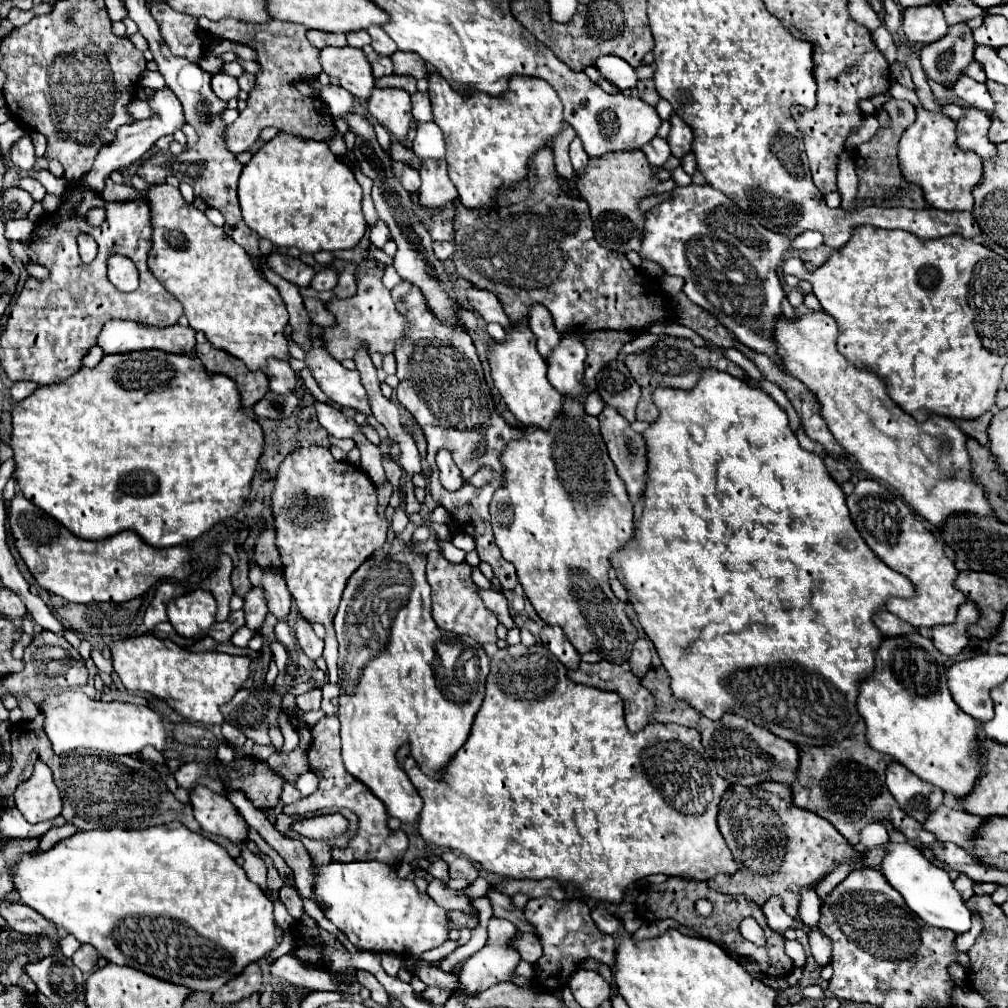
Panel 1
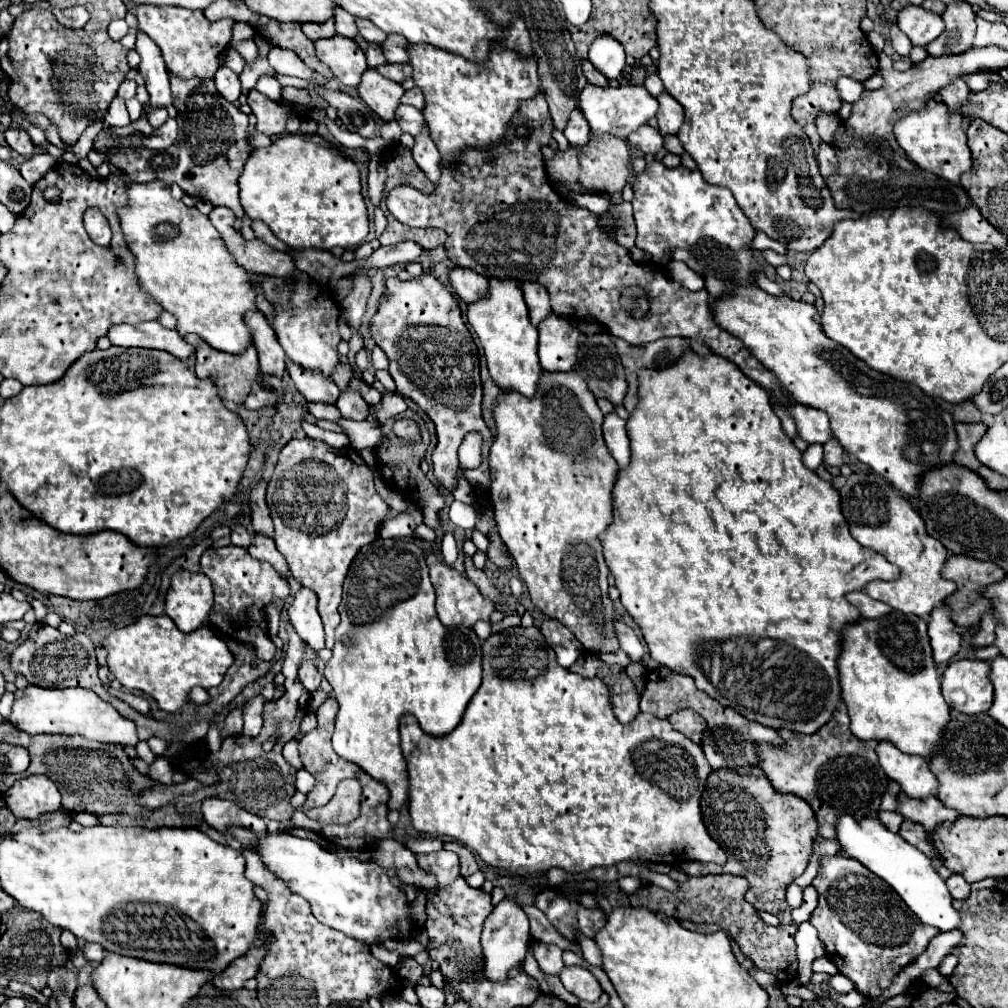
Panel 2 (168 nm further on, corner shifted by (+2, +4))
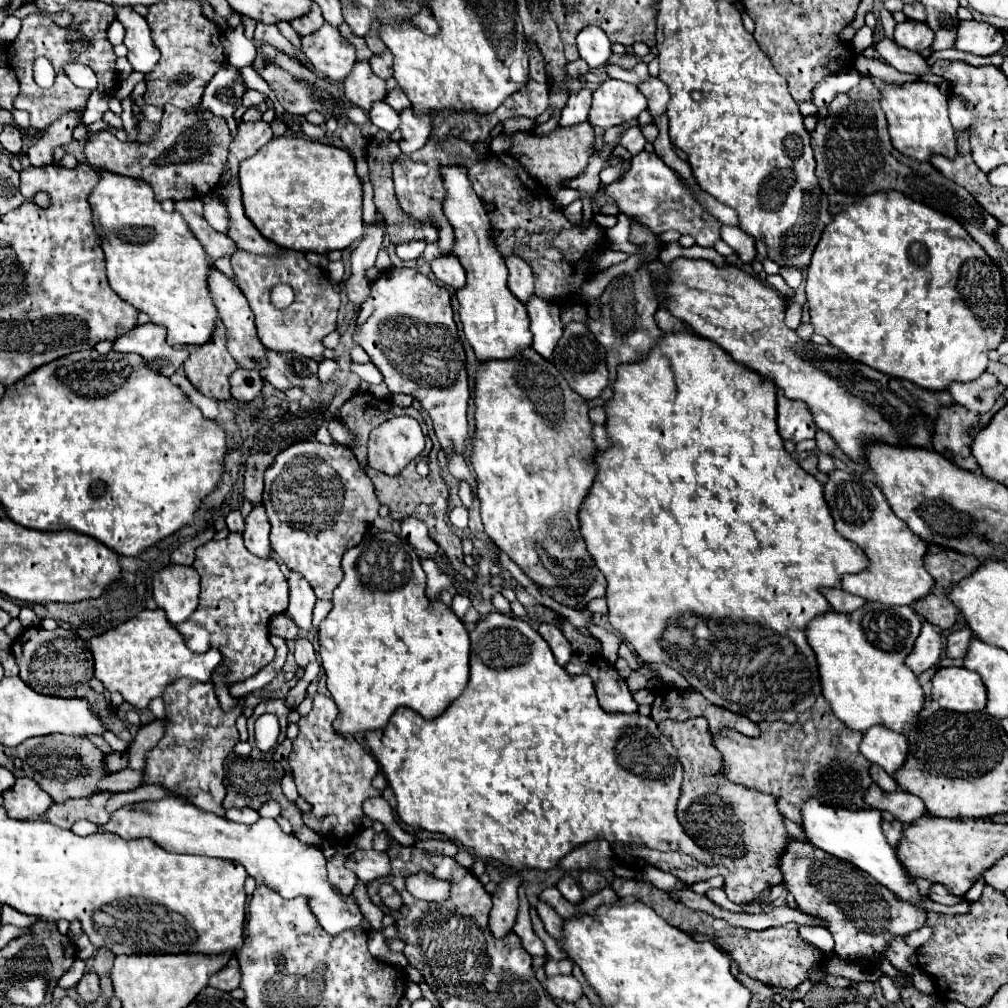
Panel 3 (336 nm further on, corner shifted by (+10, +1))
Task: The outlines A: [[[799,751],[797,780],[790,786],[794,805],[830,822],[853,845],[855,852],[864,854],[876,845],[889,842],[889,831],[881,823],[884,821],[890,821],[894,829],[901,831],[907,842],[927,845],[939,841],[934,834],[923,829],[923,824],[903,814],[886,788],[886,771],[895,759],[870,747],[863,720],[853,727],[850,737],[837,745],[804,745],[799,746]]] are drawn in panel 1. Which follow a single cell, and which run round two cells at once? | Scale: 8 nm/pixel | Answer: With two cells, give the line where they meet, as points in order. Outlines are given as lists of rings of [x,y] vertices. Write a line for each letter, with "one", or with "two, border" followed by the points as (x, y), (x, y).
A: two, border (880, 822), (870, 821), (867, 823), (861, 829), (859, 839), (853, 846)

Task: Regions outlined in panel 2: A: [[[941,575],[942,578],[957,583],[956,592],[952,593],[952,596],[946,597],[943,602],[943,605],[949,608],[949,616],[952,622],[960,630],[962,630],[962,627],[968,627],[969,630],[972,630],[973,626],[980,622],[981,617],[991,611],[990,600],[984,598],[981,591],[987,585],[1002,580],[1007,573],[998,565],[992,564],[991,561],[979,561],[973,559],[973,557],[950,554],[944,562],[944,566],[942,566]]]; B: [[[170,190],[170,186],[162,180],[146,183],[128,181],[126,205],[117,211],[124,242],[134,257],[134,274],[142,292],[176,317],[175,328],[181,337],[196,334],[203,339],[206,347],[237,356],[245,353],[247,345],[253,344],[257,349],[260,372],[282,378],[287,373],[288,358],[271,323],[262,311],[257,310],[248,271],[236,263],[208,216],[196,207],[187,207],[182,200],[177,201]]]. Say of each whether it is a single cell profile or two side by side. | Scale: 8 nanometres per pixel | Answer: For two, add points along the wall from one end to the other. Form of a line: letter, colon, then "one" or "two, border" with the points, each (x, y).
A: one
B: two, border (256, 310), (248, 310), (242, 316), (252, 343)

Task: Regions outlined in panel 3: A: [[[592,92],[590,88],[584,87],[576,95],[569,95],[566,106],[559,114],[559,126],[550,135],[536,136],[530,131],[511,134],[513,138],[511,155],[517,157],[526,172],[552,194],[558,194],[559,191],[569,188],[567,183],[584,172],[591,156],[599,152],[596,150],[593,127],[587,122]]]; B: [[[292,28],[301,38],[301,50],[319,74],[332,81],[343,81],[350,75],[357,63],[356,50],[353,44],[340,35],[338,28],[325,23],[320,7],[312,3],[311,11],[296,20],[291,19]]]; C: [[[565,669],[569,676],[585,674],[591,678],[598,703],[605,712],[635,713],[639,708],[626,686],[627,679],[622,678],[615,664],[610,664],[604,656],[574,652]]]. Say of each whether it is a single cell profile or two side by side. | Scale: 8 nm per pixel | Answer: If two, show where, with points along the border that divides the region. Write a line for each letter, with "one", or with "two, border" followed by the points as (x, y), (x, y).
A: two, border (586, 122), (570, 127), (559, 126)
B: two, border (324, 22), (317, 31), (304, 35), (301, 38)
C: one

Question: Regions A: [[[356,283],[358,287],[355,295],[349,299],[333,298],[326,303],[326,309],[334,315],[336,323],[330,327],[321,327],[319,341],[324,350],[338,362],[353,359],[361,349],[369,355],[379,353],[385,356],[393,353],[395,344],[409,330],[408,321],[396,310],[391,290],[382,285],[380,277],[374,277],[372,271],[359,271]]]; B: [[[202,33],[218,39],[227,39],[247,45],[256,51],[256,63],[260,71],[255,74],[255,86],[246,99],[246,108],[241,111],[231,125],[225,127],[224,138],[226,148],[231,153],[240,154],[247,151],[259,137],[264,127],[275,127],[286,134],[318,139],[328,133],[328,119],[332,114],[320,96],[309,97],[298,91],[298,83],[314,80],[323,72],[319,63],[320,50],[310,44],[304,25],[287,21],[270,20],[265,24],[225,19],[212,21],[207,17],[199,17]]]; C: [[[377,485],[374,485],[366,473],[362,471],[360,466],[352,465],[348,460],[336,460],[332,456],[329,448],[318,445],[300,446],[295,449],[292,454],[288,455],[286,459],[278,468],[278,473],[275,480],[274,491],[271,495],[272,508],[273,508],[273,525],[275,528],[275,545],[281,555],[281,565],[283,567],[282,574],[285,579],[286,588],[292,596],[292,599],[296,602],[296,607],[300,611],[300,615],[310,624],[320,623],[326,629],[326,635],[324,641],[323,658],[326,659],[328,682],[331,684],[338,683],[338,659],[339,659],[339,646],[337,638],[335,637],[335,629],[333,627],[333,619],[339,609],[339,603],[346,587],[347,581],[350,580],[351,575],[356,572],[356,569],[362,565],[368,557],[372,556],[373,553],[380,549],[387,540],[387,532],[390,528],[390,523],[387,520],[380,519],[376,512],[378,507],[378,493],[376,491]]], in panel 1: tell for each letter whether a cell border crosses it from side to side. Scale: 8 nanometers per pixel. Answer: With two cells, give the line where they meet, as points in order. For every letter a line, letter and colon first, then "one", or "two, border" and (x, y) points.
A: one
B: one
C: one

